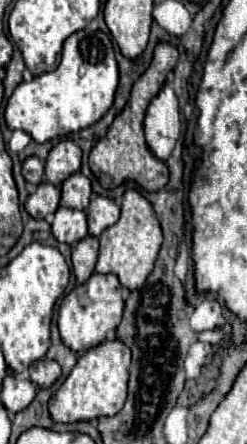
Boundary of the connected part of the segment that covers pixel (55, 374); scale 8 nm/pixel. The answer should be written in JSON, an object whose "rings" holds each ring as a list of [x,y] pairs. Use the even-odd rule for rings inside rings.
{"rings":[[[40,359],[30,365],[30,379],[38,387],[50,387],[60,377],[60,365],[50,359]]]}

